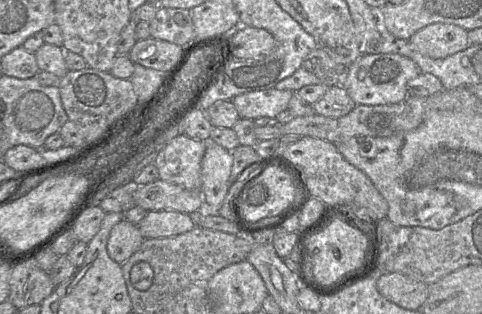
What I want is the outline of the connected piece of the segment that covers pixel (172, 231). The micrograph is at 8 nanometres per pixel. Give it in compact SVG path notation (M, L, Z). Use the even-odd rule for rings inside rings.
M175 210L148 211L137 225L145 239L176 236L195 228L195 224L186 213Z

